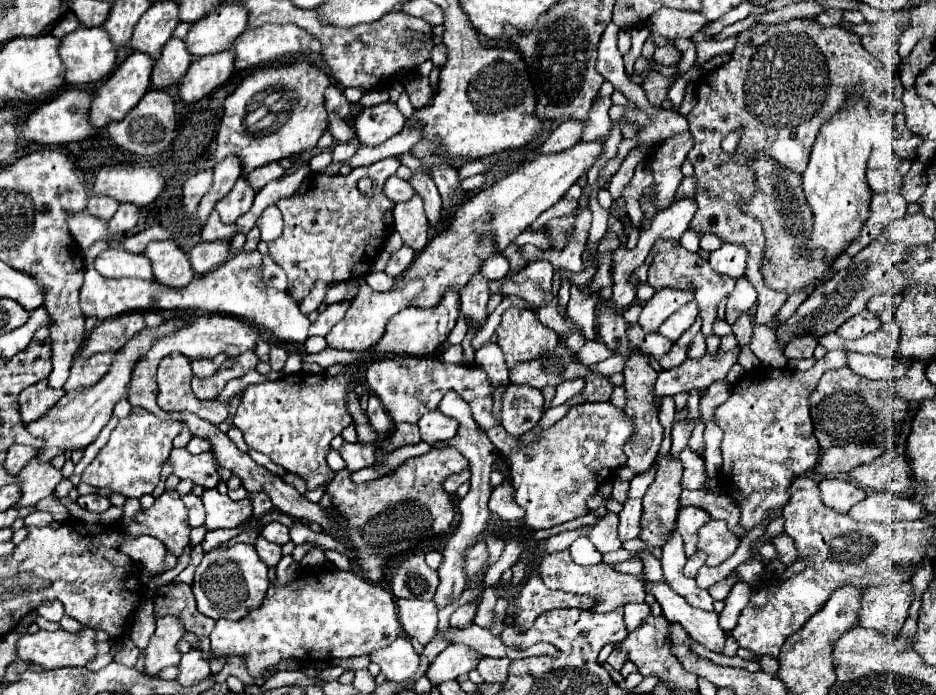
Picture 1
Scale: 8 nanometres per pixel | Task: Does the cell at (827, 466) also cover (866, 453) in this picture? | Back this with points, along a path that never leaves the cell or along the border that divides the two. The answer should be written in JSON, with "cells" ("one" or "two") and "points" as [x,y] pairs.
{"cells":"one","points":[[847,464]]}

